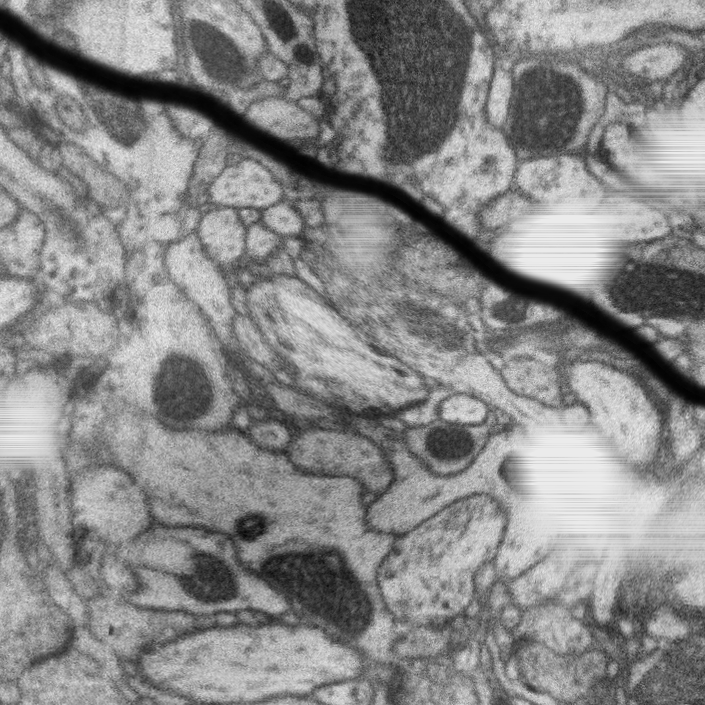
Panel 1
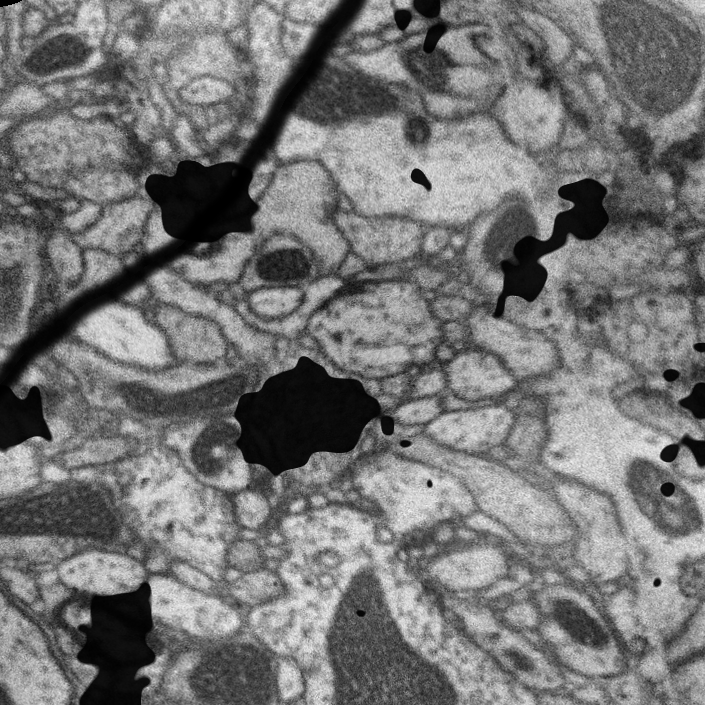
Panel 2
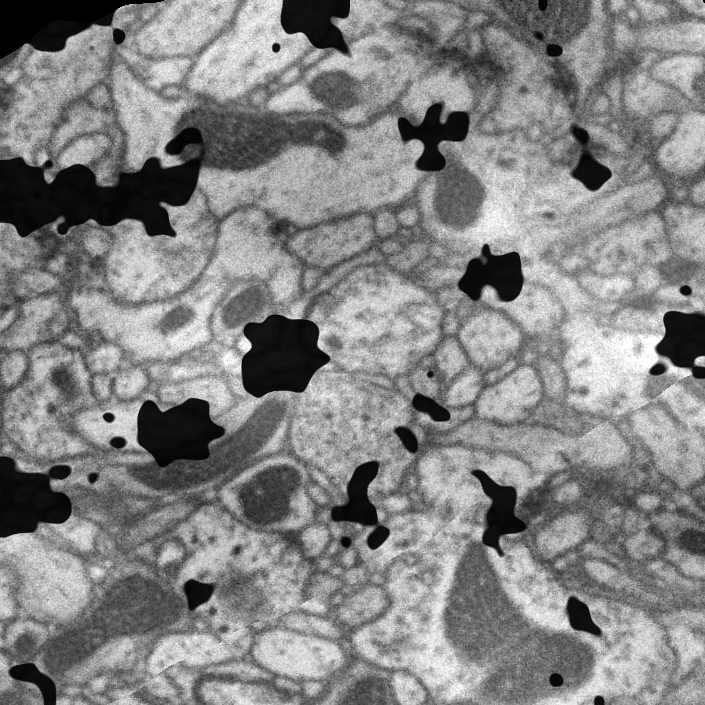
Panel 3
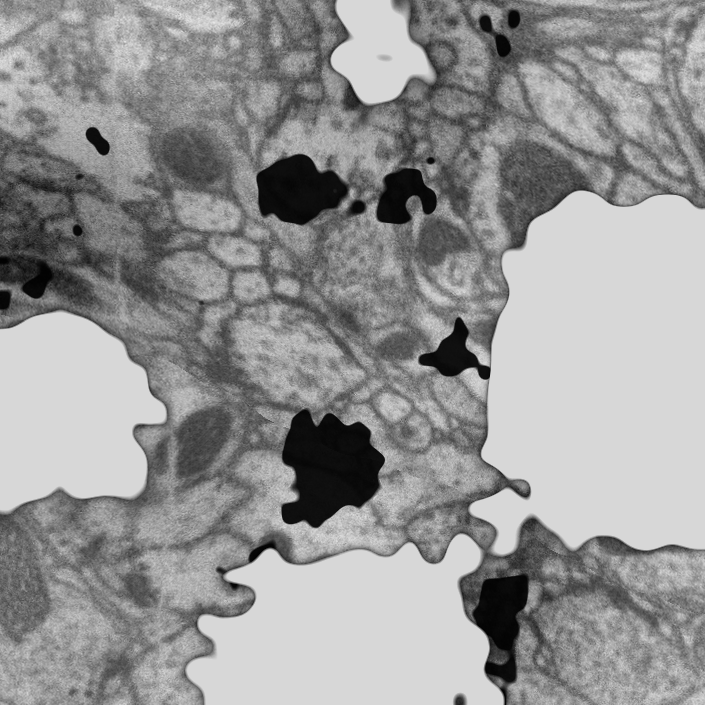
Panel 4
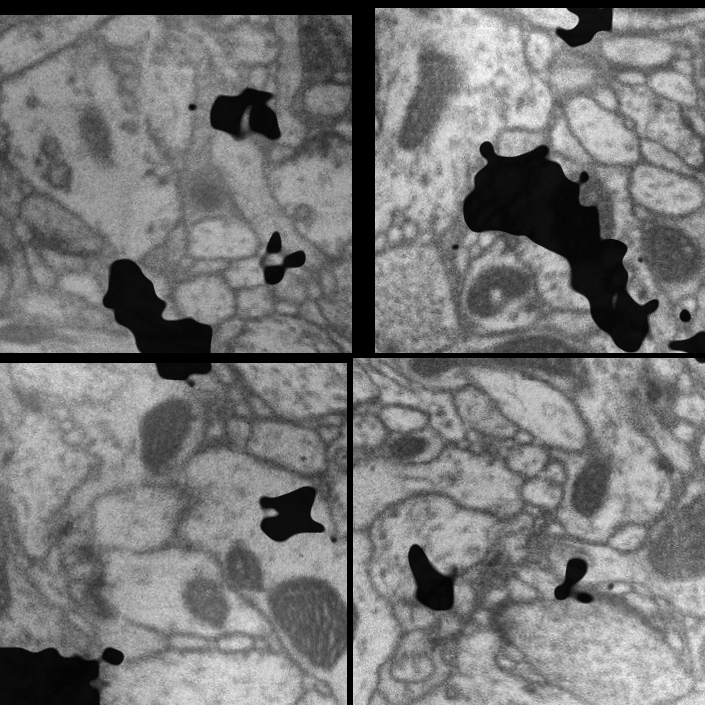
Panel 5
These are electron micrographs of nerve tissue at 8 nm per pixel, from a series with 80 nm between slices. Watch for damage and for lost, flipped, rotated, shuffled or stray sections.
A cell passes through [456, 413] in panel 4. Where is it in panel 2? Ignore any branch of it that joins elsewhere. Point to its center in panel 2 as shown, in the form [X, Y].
[192, 340]

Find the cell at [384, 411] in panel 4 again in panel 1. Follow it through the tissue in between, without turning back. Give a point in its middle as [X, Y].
[465, 409]

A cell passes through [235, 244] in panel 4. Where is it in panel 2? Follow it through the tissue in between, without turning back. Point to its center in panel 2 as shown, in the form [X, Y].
[417, 410]

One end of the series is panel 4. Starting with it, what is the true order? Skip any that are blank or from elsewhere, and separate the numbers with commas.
4, 5, 3, 2, 1

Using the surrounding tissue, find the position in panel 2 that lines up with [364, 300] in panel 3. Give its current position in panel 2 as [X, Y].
[386, 305]

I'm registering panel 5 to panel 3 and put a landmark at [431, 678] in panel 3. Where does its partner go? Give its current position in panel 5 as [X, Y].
[514, 44]

